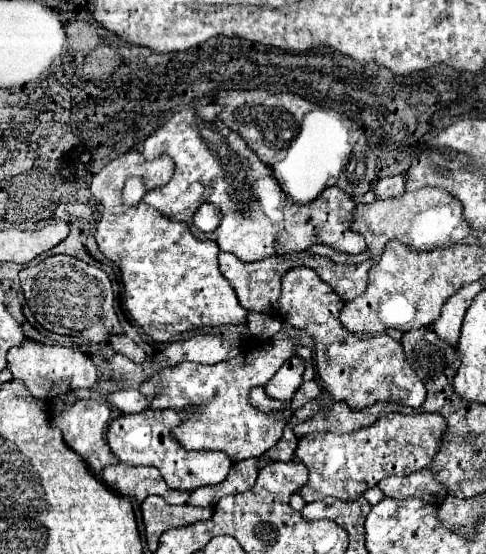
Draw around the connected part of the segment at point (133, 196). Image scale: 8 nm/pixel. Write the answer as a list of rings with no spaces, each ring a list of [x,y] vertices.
[[[128,179],[126,185],[124,185],[124,201],[128,205],[136,205],[142,201],[146,189],[144,189],[144,183],[140,179]]]

